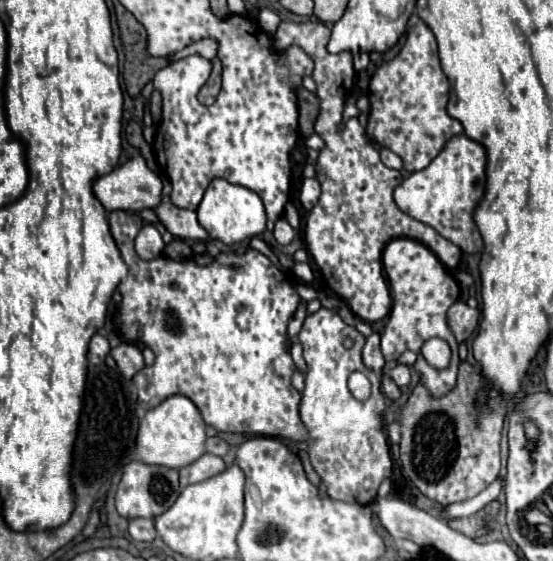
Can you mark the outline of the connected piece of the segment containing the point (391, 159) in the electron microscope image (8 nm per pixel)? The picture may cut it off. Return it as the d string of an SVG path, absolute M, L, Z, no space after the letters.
M382 148L380 150L380 159L388 167L401 171L403 169L403 162L400 157L394 154L389 149Z

